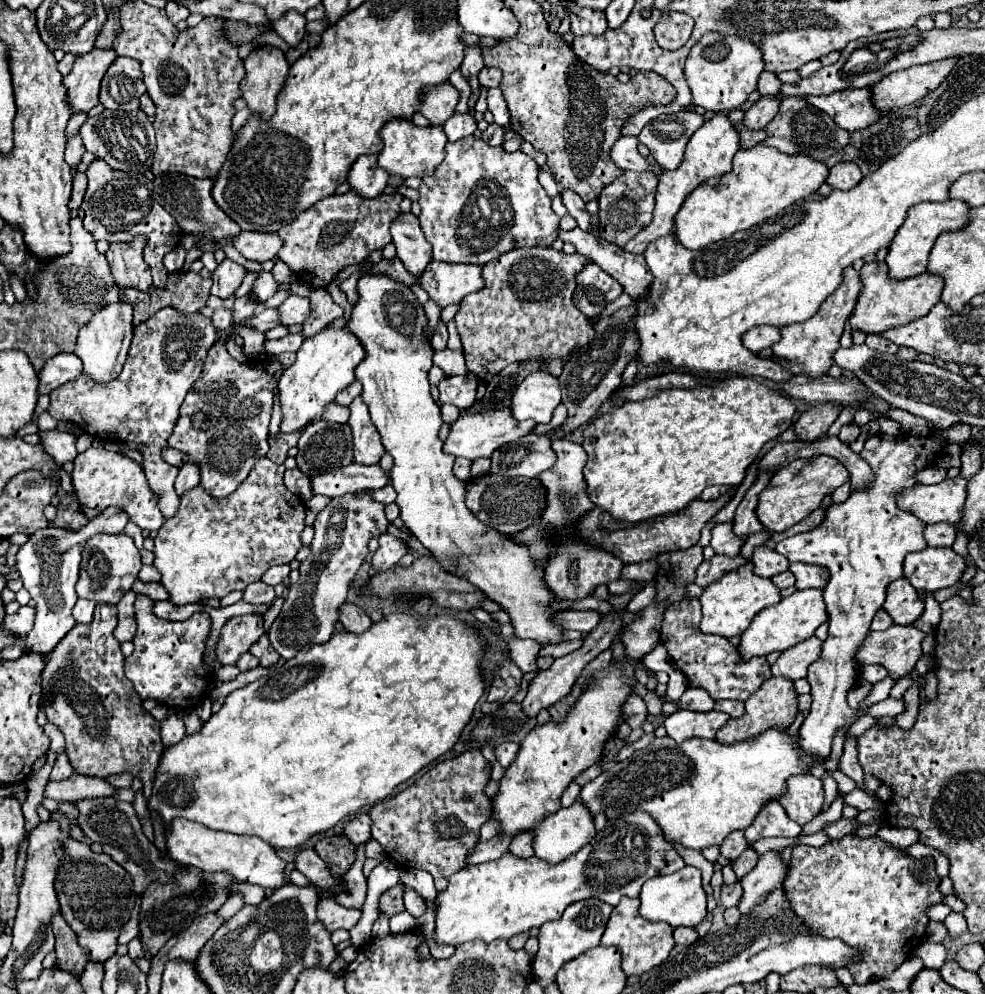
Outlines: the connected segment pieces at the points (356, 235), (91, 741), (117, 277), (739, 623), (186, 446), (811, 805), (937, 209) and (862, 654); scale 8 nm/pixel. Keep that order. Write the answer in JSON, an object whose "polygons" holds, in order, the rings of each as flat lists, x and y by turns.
{"polygons":[[[353,190,323,198,277,232,283,240,279,260,291,268,299,282,323,288,337,276,339,270,365,262,373,250,391,242,389,224,401,212,399,202,401,194,381,194,373,200,363,200]],[[109,604,97,606,91,624,75,624,73,630,67,632,67,636,63,636,59,644,49,654,43,656,45,662,41,676,41,688,45,698,43,708,47,720,65,734,67,756,79,774,105,779,111,774,130,772,143,782,145,796,149,798,153,786,153,774,163,754,159,720,149,716,149,712,143,712,141,698,135,696,131,682,123,674,123,654,119,650,117,638,113,636,115,626,117,626,117,608]],[[137,238,131,242,111,244,105,252,111,266,111,276,119,288,139,288,141,292,149,292,153,286,151,268,143,260,143,246,145,240]],[[743,564,737,570,727,572,717,582,709,584,701,594,701,606,703,606,703,620,701,620,701,632,705,634,719,634,723,638,741,636,751,620,769,606,775,606,775,602,781,600,779,590,773,586,769,578,759,578,753,572,753,564]],[[215,342,211,346,199,380,191,386,191,392,181,404,179,420,169,438,169,446,181,450,187,456,187,462,199,464,199,486,203,486,215,500,235,492,259,458,267,454,267,428,273,410,275,386,283,370,285,366,279,360,243,364,229,356,223,342]],[[797,774,787,780,783,798,779,804,785,808,787,816,797,824,807,824,821,812,823,806,823,784,813,774]],[[945,200,945,202,923,202,909,208,903,226,897,230,895,238,889,244,889,252,885,264,889,268,889,280,905,280,911,276,919,276,927,268,929,252,935,244,935,238,953,228,961,228,969,222,969,206,959,200]],[[891,626,883,632,869,632,857,648,856,658,862,665,883,664,891,678,907,676,921,656,925,632,915,626]]]}

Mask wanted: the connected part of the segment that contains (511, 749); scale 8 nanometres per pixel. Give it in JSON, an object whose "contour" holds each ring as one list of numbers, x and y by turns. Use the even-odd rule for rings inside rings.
{"contour":[[503,742,495,748,495,756,497,756,497,762,503,766,503,768,509,768,509,764,515,760,519,752,519,744,517,742]]}

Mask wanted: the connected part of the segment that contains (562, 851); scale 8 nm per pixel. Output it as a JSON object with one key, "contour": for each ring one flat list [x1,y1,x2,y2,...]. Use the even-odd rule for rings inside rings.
{"contour":[[575,802,569,808,559,808,535,828,533,850,537,858,559,864,579,852,595,834,593,818,587,814,587,808]]}

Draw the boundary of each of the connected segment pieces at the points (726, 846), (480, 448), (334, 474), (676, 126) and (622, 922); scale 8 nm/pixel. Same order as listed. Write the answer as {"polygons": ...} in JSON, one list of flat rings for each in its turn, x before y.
{"polygons":[[[735,830,735,832,731,832,731,836,727,836,727,840,723,840,723,844,719,848,721,848,721,854,725,858,737,860,747,846,749,846,749,842,745,840,743,832,741,830]],[[503,408,503,410,489,410,489,412,483,412,483,414,461,414,453,424,451,424,451,434,449,438,445,440,445,446,443,446,443,452,451,454,451,456,463,456,467,460,475,460,475,458,481,458,481,456,487,456,491,458,491,454,501,448,503,444,509,444,509,442,515,442,519,440,521,436,529,434,529,430,535,426,533,420,525,420,525,422,519,422,511,416,511,410,509,408]],[[349,464,345,468,337,468,315,476,311,480,313,496,323,494,329,498,339,498,343,494,353,494,363,488,383,488,387,484,387,476,379,464,375,466,361,466]],[[689,110,663,114,651,120,637,138,641,144,649,148,651,156,659,162,661,168,673,170,681,164,685,144,689,142,691,134,699,130,703,122,705,122,703,116]],[[623,898,611,912,607,922,605,934,601,938,603,946,617,946,621,950,623,962,621,968,627,976,641,976,653,968,659,968,673,950,673,928,663,922,647,922,639,916,639,900,637,898]]]}

